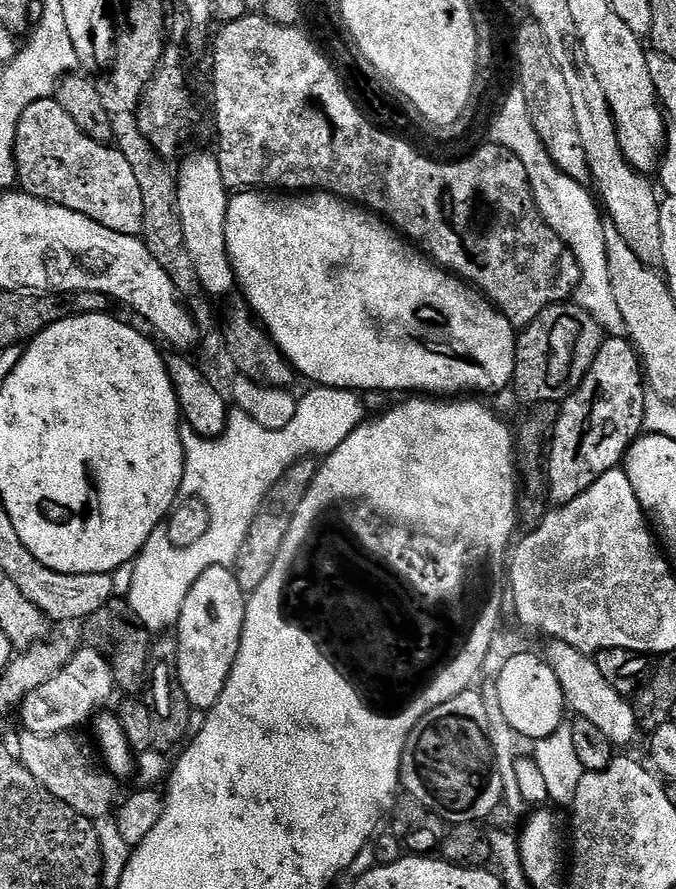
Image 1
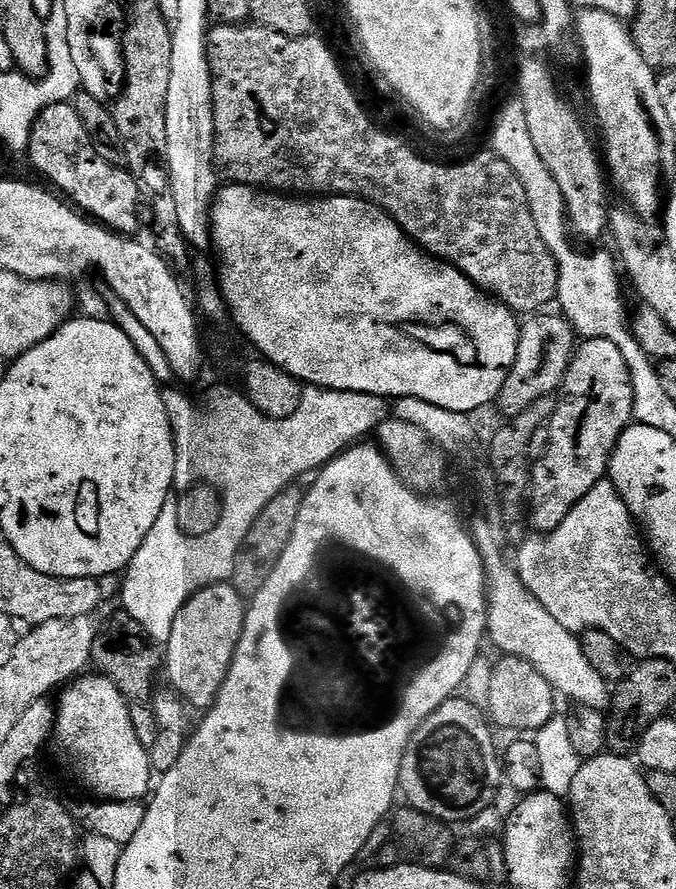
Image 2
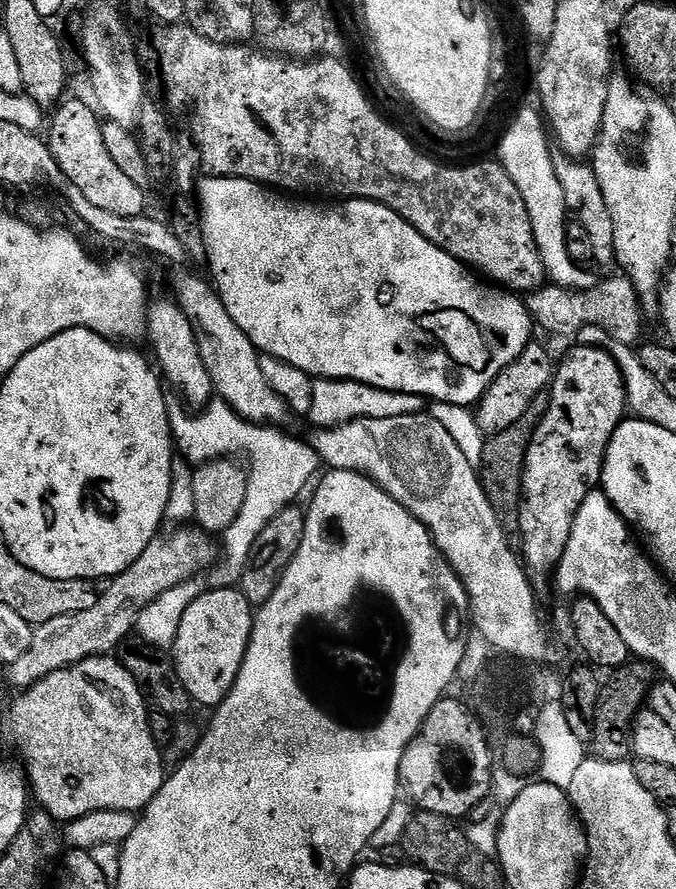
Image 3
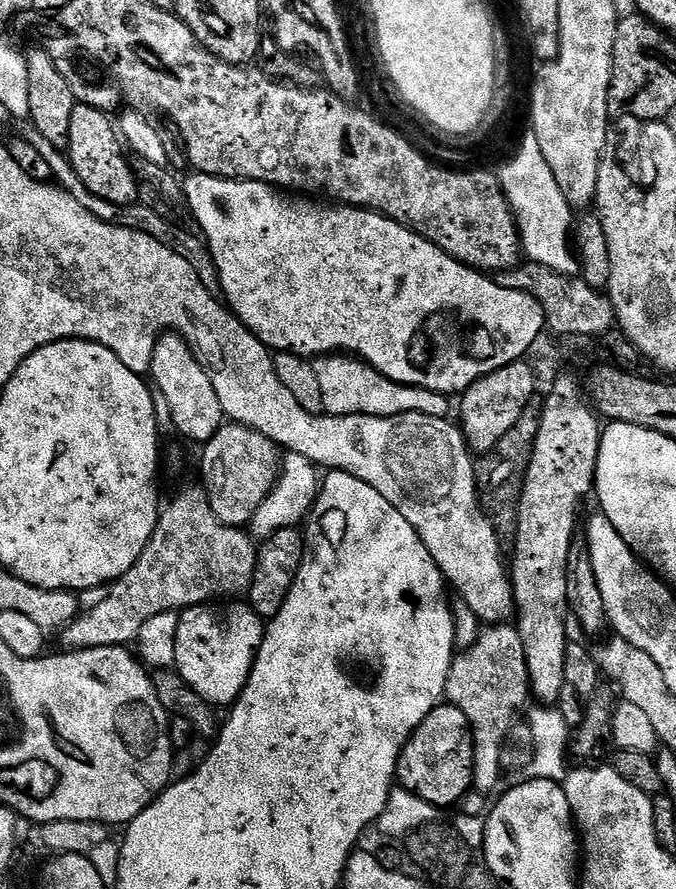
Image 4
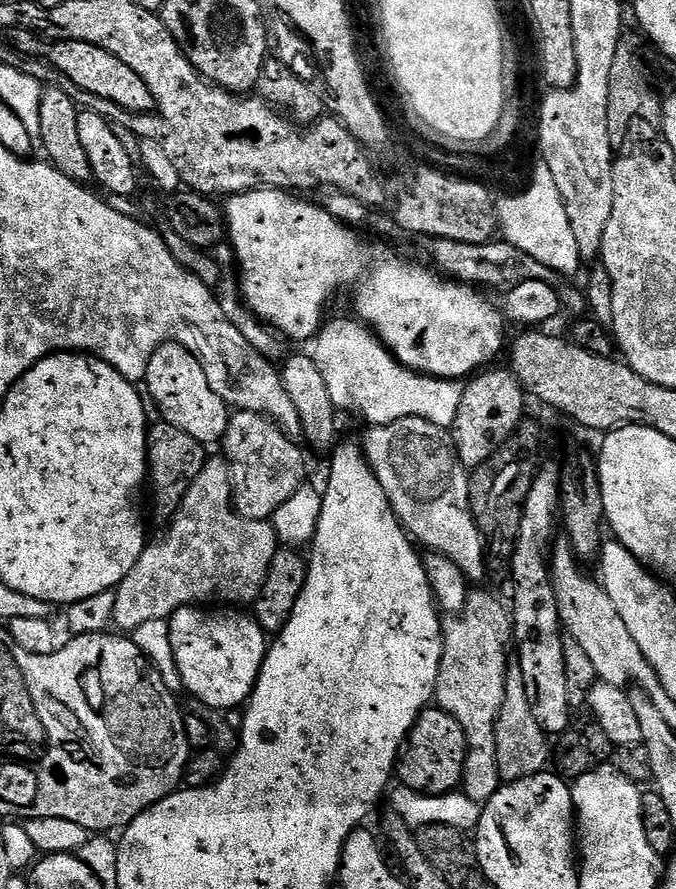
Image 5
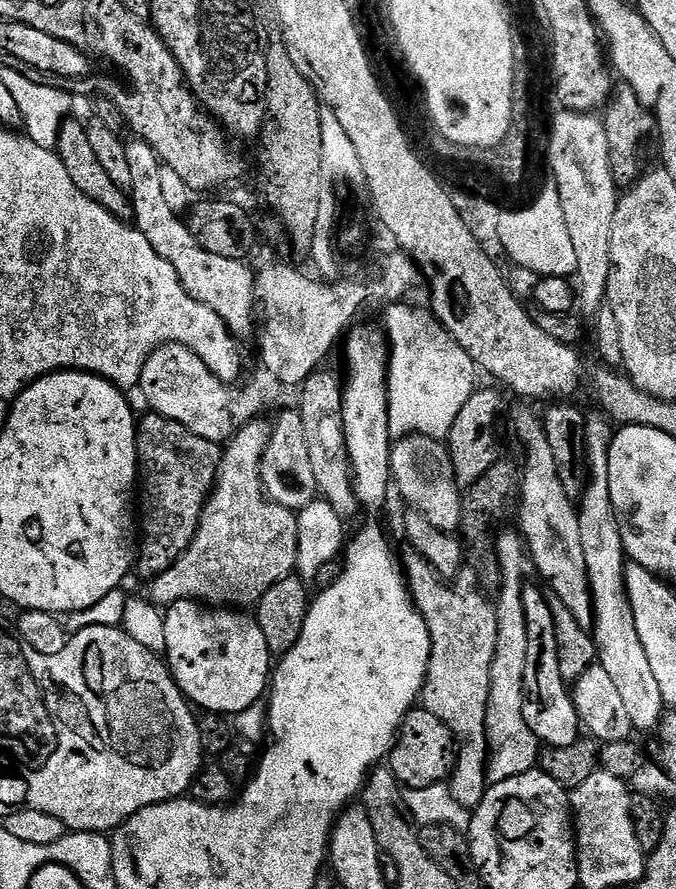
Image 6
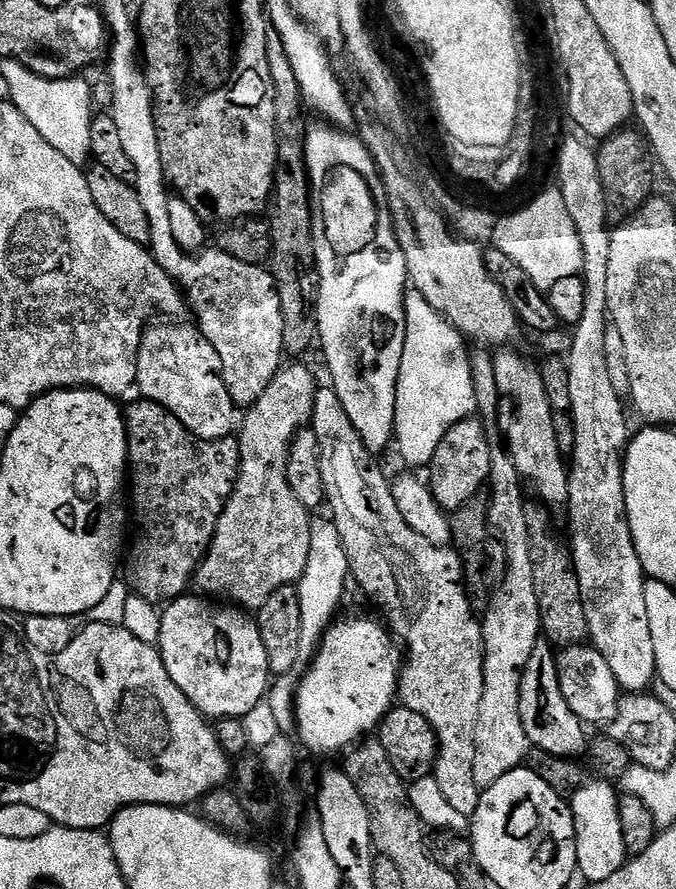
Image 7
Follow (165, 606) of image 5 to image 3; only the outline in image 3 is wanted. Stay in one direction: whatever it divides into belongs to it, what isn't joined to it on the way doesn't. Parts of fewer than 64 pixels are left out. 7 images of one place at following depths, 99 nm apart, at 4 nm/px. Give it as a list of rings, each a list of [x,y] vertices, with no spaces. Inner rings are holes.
[[[199,527],[176,528],[173,532],[157,534],[138,554],[138,558],[120,576],[111,577],[108,589],[96,597],[94,606],[82,614],[66,614],[62,618],[50,618],[33,631],[30,650],[7,669],[8,680],[16,690],[29,688],[42,678],[63,668],[73,668],[78,662],[92,656],[107,656],[115,653],[120,645],[133,635],[136,619],[154,598],[174,590],[187,580],[195,580],[207,573],[217,563],[218,544],[209,533]],[[165,535],[165,536],[164,536]],[[216,560],[216,561],[215,561]],[[201,572],[201,573],[200,573]],[[112,584],[112,585],[111,585]]]

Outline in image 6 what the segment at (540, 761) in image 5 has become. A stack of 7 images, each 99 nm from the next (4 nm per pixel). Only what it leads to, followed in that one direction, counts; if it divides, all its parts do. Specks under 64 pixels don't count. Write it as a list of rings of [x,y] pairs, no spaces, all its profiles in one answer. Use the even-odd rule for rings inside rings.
[[[501,531],[496,537],[496,553],[500,563],[500,590],[494,600],[496,622],[498,624],[498,642],[494,650],[494,662],[490,666],[490,698],[486,706],[486,738],[488,739],[488,782],[489,785],[518,778],[537,767],[542,745],[534,730],[526,726],[526,714],[522,714],[524,705],[524,683],[526,682],[526,613],[522,611],[522,594],[526,587],[524,564],[526,568],[526,545],[519,531]]]

